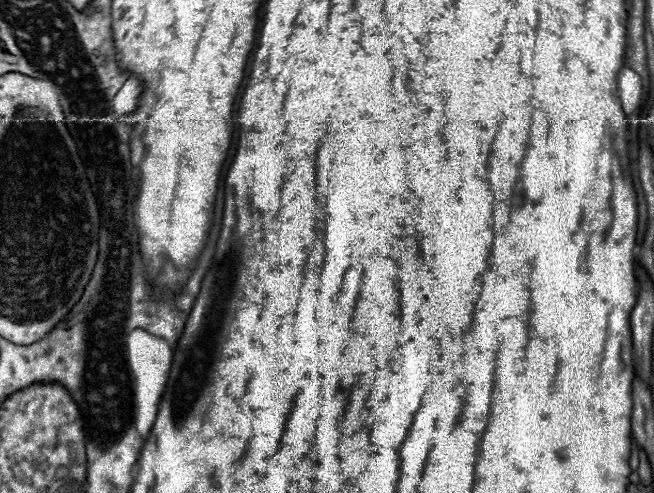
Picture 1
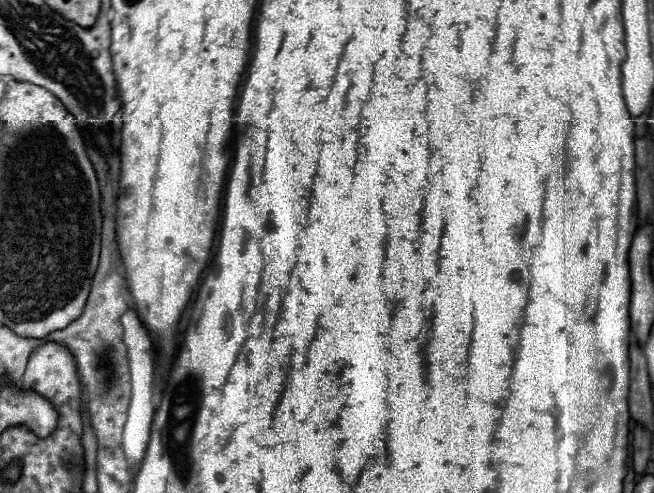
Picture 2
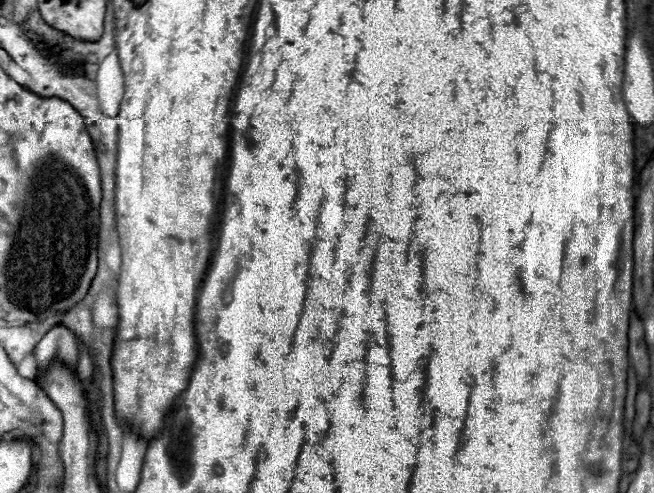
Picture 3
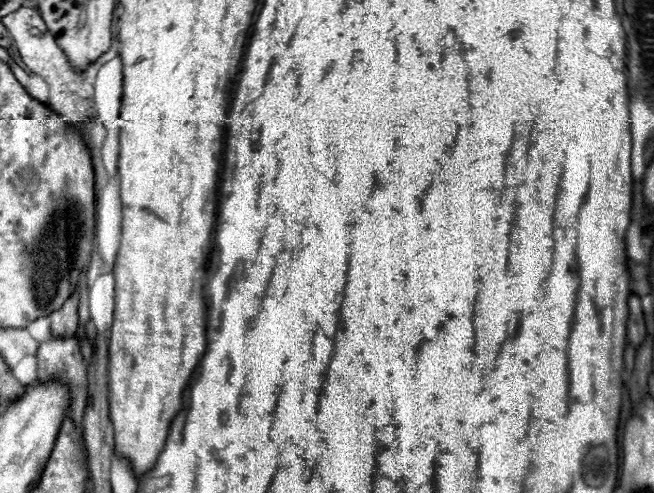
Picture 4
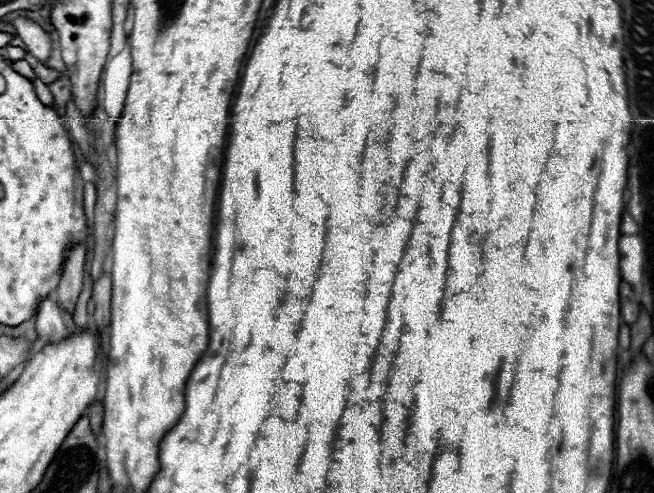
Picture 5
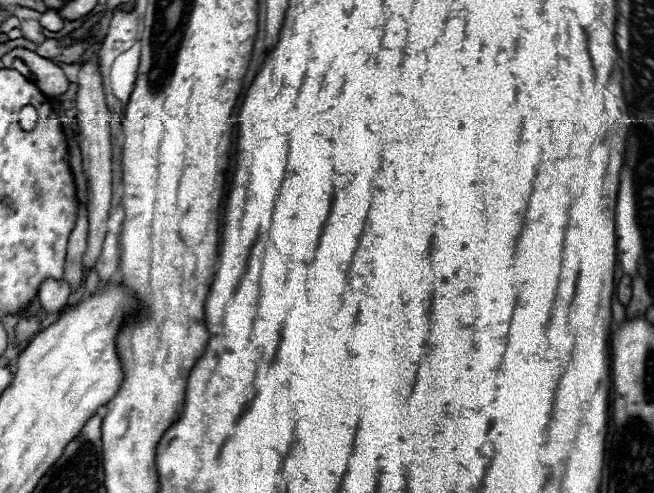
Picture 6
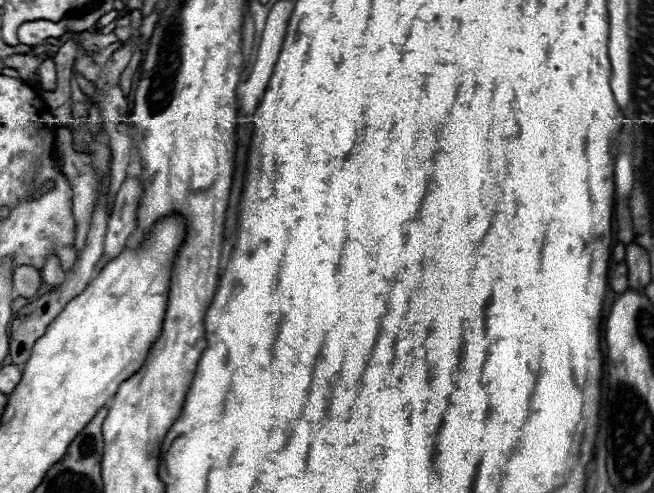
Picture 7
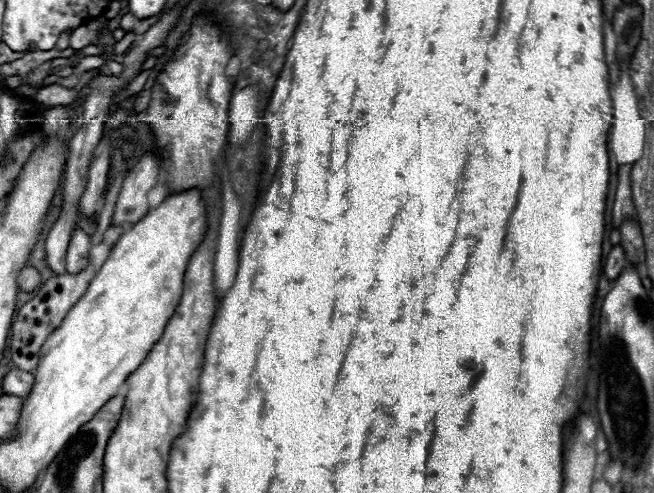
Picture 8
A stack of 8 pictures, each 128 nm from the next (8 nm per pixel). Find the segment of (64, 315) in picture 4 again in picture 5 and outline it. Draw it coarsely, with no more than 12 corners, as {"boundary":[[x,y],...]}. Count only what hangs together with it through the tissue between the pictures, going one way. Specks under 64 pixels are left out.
{"boundary":[[84,242],[70,248],[54,292],[74,312],[84,286]]}

